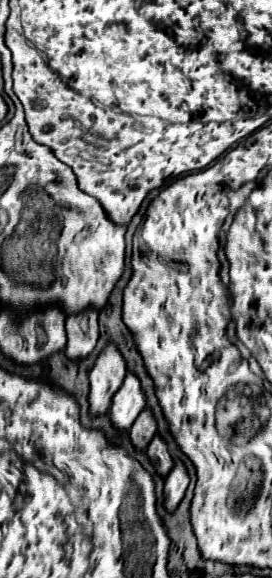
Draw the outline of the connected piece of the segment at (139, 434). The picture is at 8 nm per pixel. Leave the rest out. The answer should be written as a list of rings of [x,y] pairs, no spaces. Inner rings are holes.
[[[148,409],[142,411],[142,415],[136,419],[136,423],[130,429],[130,443],[136,449],[146,449],[156,433],[156,421]]]

